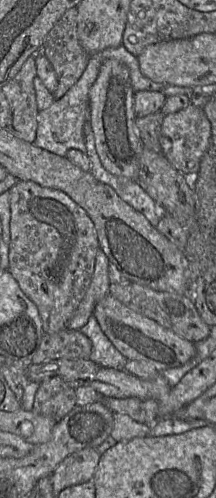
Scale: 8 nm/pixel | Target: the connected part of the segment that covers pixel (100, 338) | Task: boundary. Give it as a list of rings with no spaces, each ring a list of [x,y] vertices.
[[[93,315],[80,329],[80,332],[86,335],[92,343],[91,354],[88,358],[89,360],[102,367],[116,370],[124,369],[127,359],[108,339]]]

